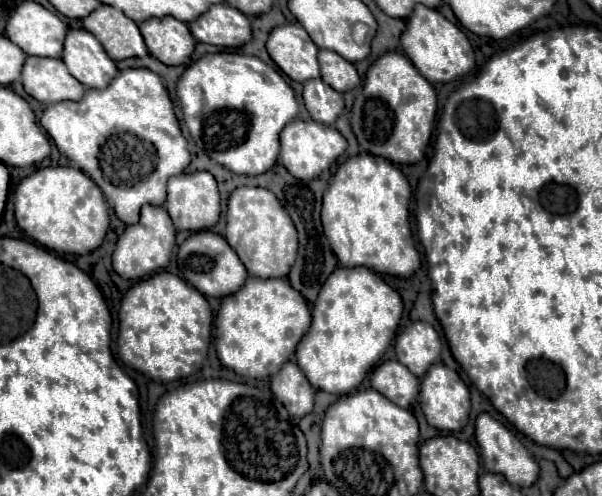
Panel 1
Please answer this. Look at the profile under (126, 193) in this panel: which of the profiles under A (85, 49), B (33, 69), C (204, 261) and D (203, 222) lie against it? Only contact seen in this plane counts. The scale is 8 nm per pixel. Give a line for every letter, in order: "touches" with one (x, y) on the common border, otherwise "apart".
A: touches (106, 85)
B: touches (68, 100)
C: apart
D: touches (166, 185)

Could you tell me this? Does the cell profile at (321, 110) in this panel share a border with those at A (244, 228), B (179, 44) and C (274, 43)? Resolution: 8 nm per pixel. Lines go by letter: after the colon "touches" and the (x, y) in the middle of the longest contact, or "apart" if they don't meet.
A: apart
B: apart
C: touches (311, 78)

